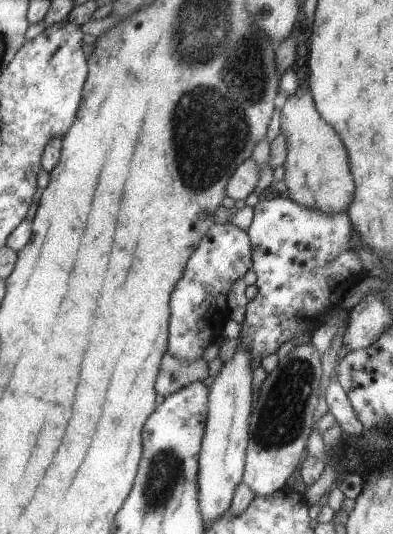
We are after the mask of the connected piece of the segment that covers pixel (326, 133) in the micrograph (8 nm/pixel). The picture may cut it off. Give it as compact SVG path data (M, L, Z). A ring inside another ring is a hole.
M307 86L298 87L293 95L282 101L277 112L280 115L280 132L286 136L288 146L283 163L283 181L290 201L319 210L324 215L346 212L354 195L348 154L335 131L321 120Z

